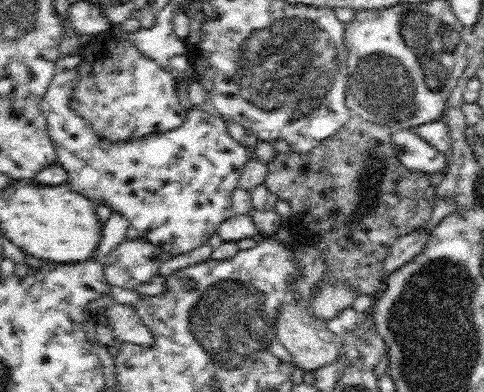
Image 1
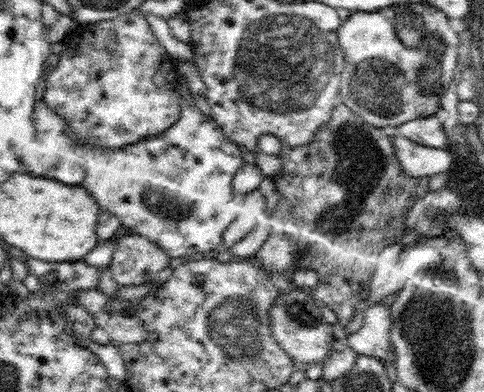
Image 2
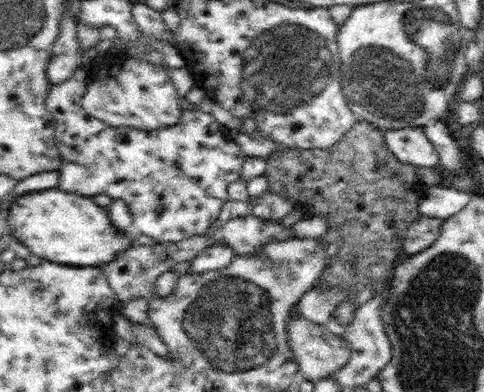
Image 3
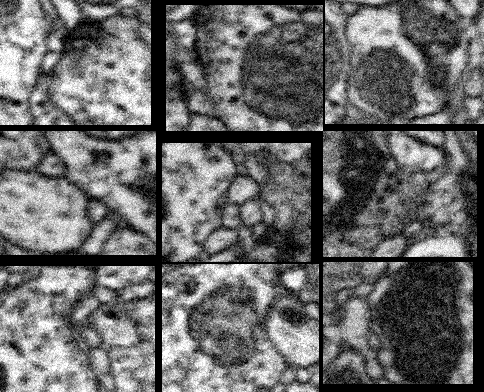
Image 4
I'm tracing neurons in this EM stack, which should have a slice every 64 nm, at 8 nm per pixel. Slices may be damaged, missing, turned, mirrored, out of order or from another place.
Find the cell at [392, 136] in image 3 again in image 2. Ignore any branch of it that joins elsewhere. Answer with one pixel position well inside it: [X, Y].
[416, 160]

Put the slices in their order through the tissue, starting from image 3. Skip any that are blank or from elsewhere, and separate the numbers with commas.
3, 1, 4, 2

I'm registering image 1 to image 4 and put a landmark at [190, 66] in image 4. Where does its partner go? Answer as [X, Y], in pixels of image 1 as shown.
[186, 61]

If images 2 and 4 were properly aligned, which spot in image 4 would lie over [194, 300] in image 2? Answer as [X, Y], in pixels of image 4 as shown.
[183, 299]

